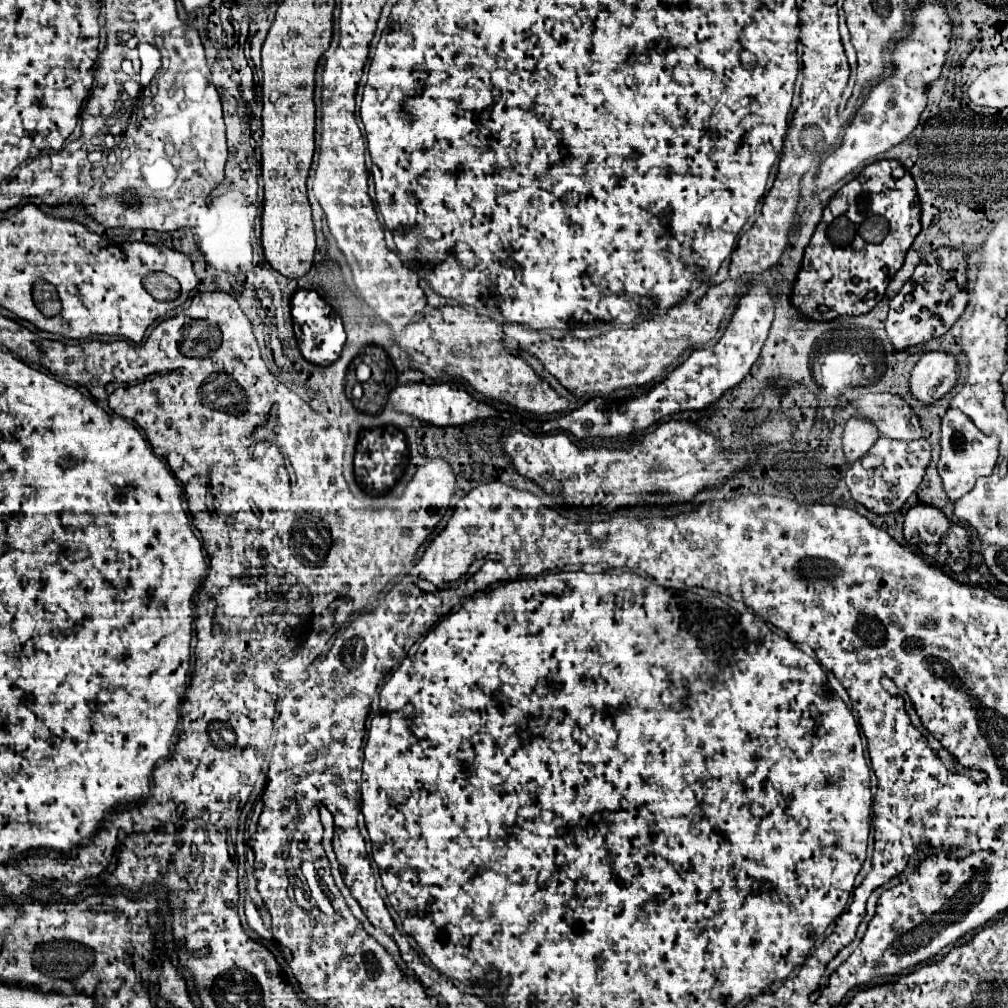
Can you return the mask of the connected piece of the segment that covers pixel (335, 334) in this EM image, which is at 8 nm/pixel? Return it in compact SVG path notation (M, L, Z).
M300 288L294 292L292 300L290 300L290 308L292 308L292 322L294 322L294 334L296 334L296 340L298 340L298 348L302 352L302 356L308 360L308 362L314 362L314 364L322 364L322 366L328 366L330 362L338 360L342 348L344 348L344 342L346 342L346 332L344 332L344 326L342 326L342 320L340 316L332 310L330 304L326 304L316 290L306 290L306 288Z

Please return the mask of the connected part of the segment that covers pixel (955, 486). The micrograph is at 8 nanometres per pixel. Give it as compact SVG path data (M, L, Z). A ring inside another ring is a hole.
M950 408L946 412L946 416L942 418L940 444L942 444L942 450L940 450L940 460L938 460L938 472L942 476L948 498L956 502L958 498L962 498L964 494L968 494L974 488L978 478L990 476L990 472L994 470L994 464L998 460L1000 440L994 434L992 436L982 434L966 414L958 412L956 408Z

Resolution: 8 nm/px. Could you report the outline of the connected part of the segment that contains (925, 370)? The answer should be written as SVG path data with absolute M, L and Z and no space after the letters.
M942 350L922 354L920 362L912 370L910 390L912 394L932 404L946 396L958 384L958 360Z

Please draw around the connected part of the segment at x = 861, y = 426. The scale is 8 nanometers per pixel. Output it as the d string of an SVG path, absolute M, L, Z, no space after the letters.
M862 416L850 418L844 430L844 438L842 438L846 460L852 464L854 460L862 458L878 438L880 438L878 428L874 428L870 420L862 420Z

